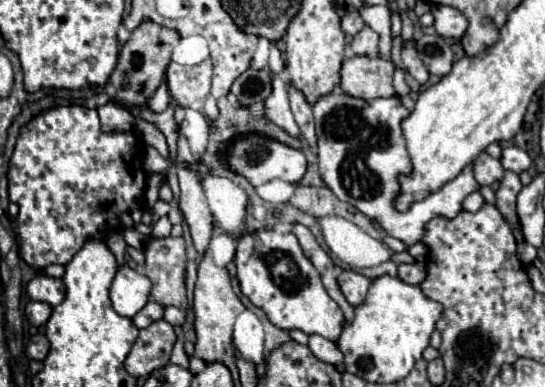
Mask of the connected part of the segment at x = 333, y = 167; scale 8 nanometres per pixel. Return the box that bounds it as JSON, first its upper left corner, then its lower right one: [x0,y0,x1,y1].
[312,88,480,246]

